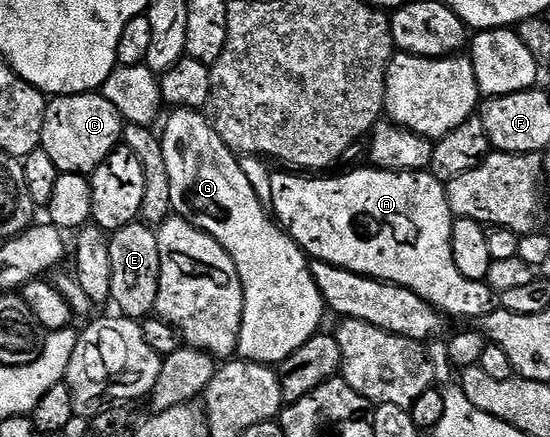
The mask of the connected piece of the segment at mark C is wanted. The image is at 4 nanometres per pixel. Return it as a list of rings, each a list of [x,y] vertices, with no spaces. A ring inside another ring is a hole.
[[[100,92],[75,93],[72,95],[57,95],[48,102],[45,114],[45,136],[43,151],[53,160],[58,174],[79,173],[92,174],[107,158],[122,144],[123,118],[119,110],[112,105],[110,98]]]

